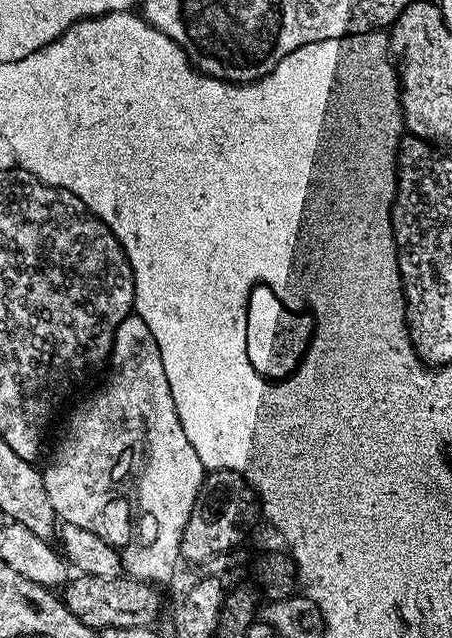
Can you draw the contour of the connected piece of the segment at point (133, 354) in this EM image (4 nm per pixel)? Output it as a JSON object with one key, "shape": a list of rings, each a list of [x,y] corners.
{"shape":[[[131,316],[123,320],[120,324],[120,328],[116,328],[116,336],[114,337],[114,343],[110,349],[110,356],[108,359],[108,371],[110,375],[106,378],[106,383],[91,396],[87,402],[82,402],[74,411],[70,414],[70,423],[66,426],[66,431],[62,434],[62,439],[58,442],[58,447],[54,450],[54,463],[50,467],[45,467],[42,470],[42,479],[44,480],[44,488],[48,492],[48,500],[52,500],[52,508],[55,515],[62,522],[68,524],[76,524],[76,528],[88,528],[88,532],[96,532],[96,536],[100,536],[100,540],[104,540],[109,546],[114,547],[119,554],[122,555],[122,569],[131,578],[139,578],[141,582],[149,582],[151,584],[163,584],[174,574],[174,565],[180,562],[180,540],[182,539],[182,533],[184,532],[184,524],[188,524],[188,516],[192,512],[192,504],[196,504],[196,496],[200,492],[200,484],[204,477],[204,467],[200,456],[196,456],[196,448],[192,448],[192,444],[188,444],[188,436],[184,436],[184,428],[180,424],[180,416],[176,416],[176,404],[172,400],[172,388],[168,388],[168,376],[164,376],[164,360],[160,360],[160,348],[156,344],[156,336],[152,336],[152,328],[148,328],[148,324],[144,324],[144,320],[137,316]]]}

